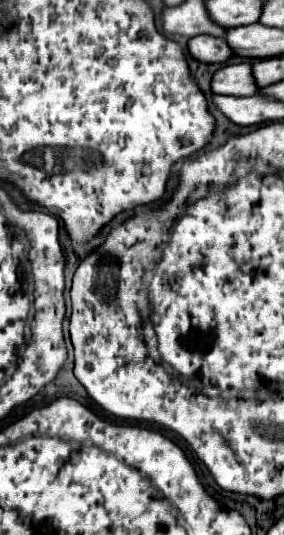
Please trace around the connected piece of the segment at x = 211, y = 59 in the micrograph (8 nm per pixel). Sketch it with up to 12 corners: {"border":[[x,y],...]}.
{"border":[[197,35],[187,41],[193,59],[223,63],[231,49],[221,37]]}

